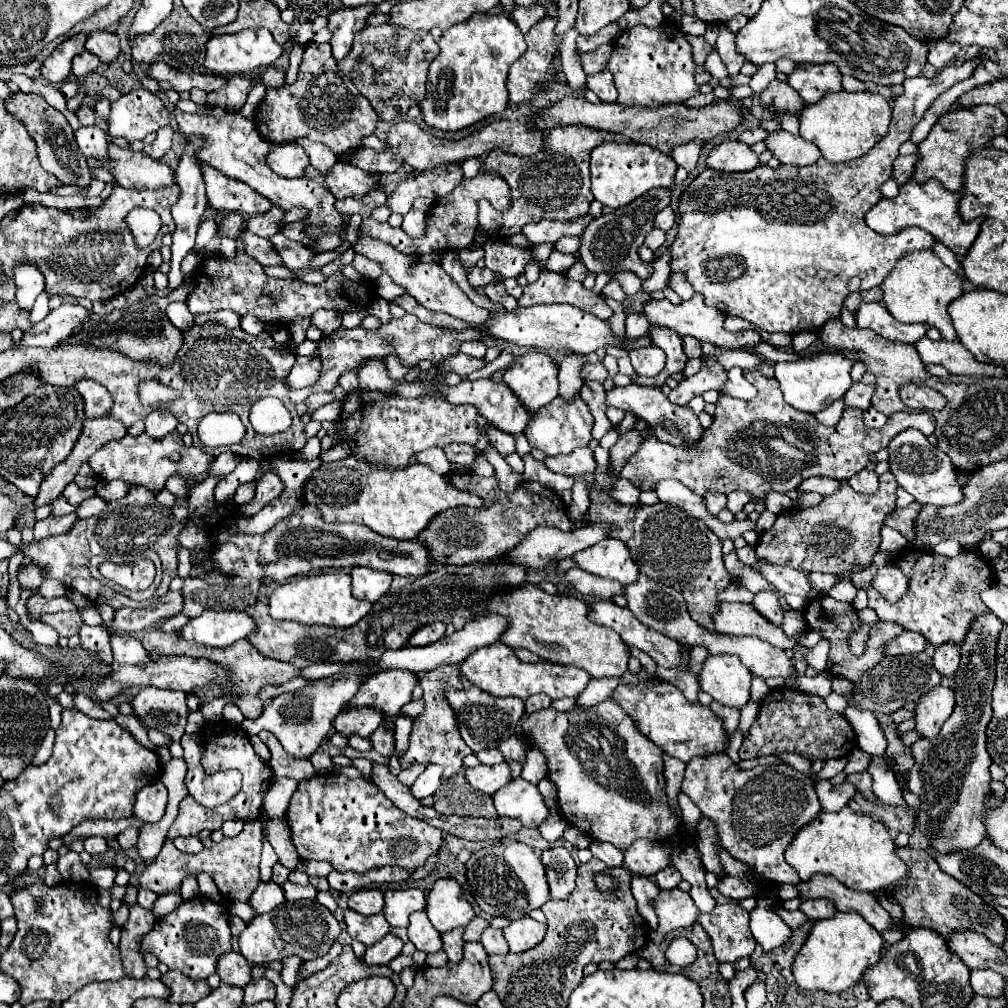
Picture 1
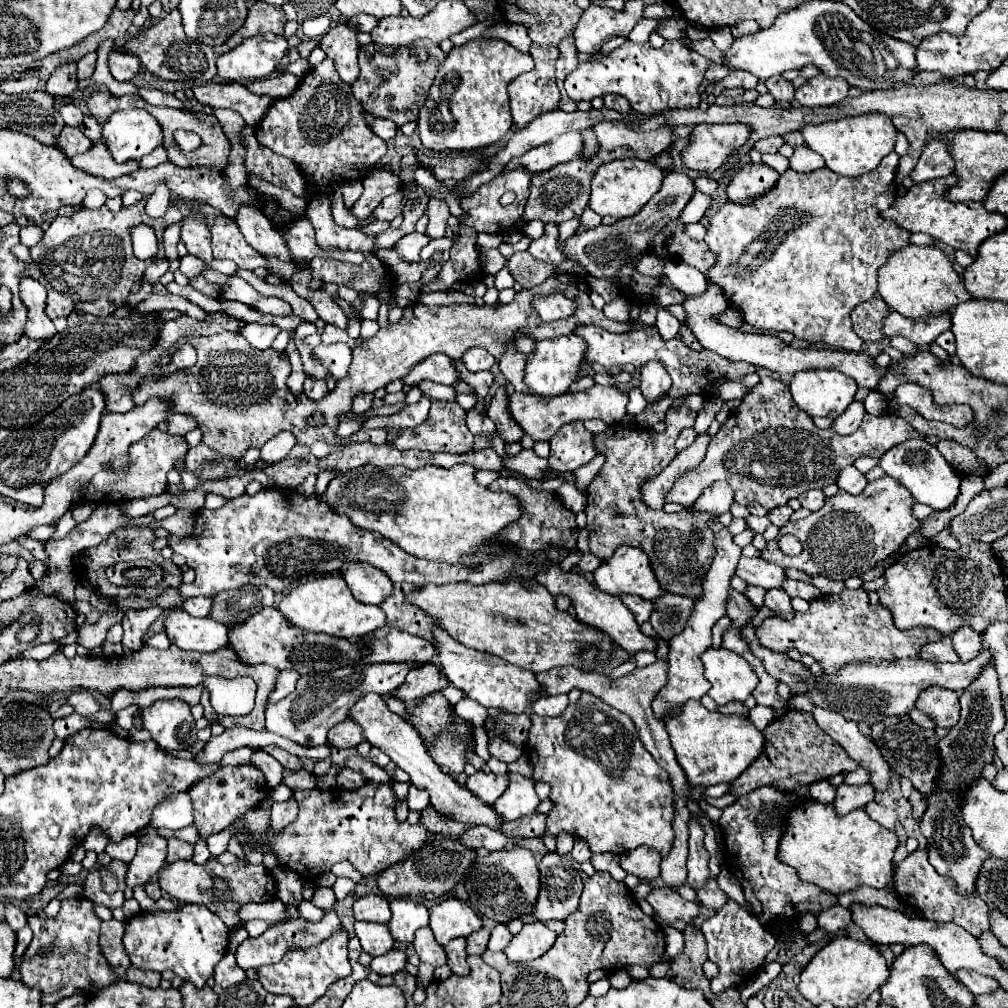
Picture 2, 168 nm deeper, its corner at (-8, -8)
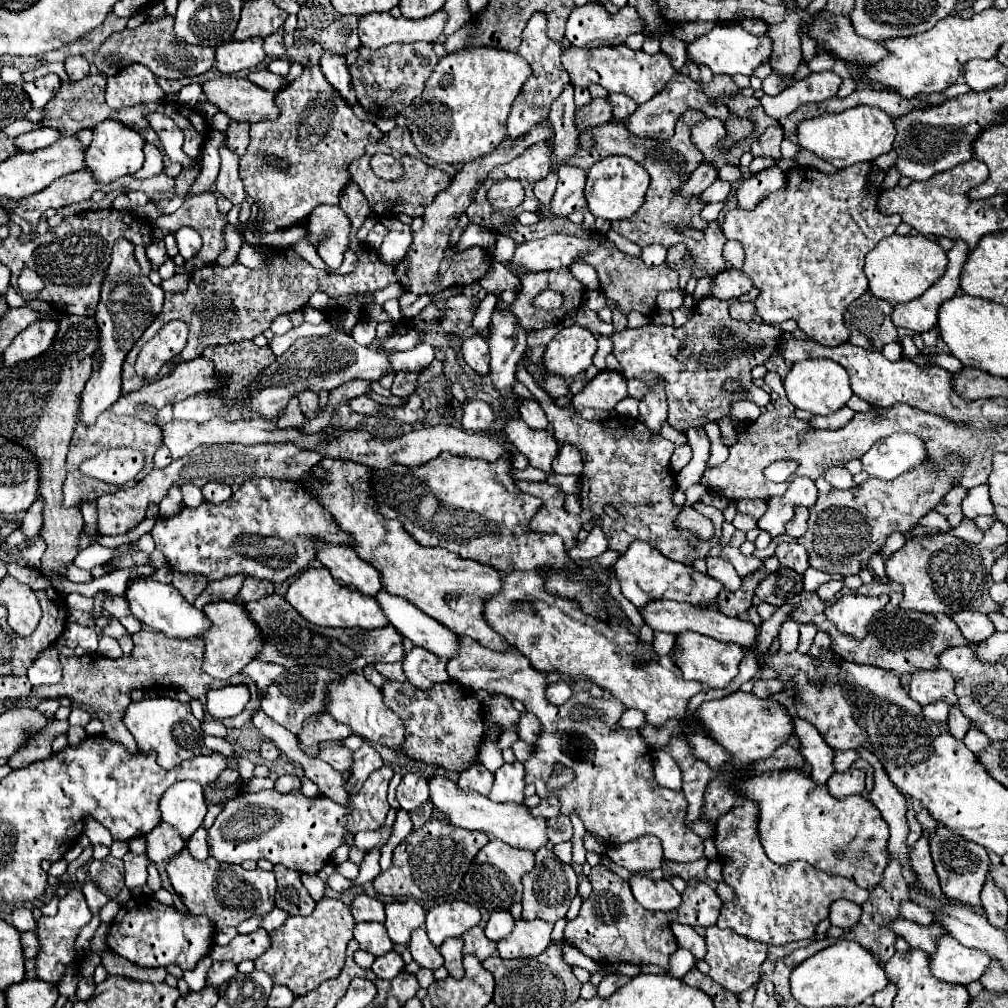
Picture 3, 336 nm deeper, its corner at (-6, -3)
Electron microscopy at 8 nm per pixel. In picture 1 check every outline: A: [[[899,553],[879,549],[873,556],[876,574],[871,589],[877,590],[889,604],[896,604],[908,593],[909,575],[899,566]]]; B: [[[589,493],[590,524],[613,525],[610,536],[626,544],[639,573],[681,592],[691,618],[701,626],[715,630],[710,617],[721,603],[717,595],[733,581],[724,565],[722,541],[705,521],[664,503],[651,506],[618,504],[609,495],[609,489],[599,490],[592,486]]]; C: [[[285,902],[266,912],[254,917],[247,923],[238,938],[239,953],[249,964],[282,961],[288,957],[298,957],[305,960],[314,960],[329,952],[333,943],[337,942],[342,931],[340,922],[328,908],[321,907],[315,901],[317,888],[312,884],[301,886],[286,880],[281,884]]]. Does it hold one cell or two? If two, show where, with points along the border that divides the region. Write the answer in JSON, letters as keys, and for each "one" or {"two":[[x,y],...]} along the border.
{"A":"one","B":"one","C":{"two":[[314,900],[300,898],[290,902],[285,901]]}}

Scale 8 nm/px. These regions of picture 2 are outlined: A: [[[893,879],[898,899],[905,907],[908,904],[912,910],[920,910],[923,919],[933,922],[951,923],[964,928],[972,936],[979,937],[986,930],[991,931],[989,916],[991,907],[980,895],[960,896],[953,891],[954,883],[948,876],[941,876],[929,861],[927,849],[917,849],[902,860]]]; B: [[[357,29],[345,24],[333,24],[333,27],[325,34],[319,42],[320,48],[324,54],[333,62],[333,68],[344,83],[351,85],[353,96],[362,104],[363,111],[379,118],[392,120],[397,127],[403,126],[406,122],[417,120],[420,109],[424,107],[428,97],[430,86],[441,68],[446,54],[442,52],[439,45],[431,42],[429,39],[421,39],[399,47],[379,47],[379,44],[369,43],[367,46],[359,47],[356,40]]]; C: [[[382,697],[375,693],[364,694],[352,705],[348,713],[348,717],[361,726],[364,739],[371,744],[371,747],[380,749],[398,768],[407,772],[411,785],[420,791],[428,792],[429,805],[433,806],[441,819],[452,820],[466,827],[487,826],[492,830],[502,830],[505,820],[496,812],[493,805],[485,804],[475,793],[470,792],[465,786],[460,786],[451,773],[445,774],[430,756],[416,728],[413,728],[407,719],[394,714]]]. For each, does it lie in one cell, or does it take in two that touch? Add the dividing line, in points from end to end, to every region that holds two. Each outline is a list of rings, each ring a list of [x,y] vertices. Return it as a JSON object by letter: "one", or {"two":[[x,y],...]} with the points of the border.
{"A":"one","B":{"two":[[359,47],[359,73],[351,85]]},"C":"one"}

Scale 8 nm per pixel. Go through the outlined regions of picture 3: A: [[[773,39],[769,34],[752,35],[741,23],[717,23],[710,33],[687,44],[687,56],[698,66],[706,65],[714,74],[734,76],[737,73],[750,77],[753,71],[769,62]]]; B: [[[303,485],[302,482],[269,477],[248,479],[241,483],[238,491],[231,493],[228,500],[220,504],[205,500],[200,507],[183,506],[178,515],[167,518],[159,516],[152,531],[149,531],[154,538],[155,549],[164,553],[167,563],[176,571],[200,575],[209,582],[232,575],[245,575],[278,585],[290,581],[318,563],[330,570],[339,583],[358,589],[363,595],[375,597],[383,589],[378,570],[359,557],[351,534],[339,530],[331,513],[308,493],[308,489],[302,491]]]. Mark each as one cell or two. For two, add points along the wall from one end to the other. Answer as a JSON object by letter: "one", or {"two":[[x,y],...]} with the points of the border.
{"A":"one","B":{"two":[[354,550],[349,546],[319,541],[316,544],[317,562]]}}

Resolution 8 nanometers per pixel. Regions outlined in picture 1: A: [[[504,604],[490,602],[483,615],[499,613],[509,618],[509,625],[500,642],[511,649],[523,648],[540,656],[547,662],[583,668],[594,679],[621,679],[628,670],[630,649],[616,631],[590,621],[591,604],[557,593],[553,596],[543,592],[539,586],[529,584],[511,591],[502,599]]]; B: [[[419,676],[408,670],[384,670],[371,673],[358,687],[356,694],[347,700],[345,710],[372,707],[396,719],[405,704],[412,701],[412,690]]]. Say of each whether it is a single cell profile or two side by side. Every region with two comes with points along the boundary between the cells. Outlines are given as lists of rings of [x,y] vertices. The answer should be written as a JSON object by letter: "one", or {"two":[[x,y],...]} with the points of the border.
{"A":"one","B":"one"}

